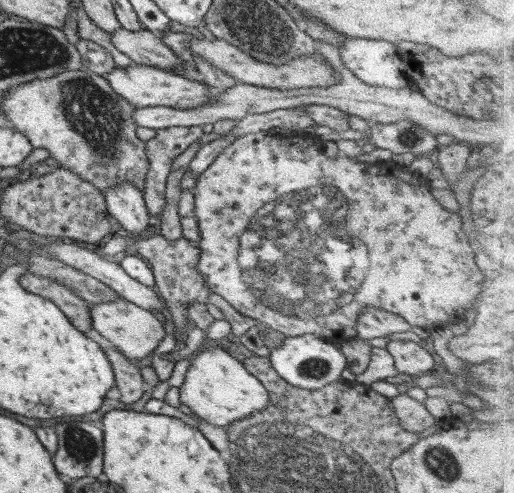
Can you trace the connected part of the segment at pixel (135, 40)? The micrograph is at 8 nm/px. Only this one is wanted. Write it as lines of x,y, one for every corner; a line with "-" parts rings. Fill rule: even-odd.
119,28
110,34
110,41
119,52
137,65
163,70
182,66
182,61
166,47
163,38
144,28
135,32

